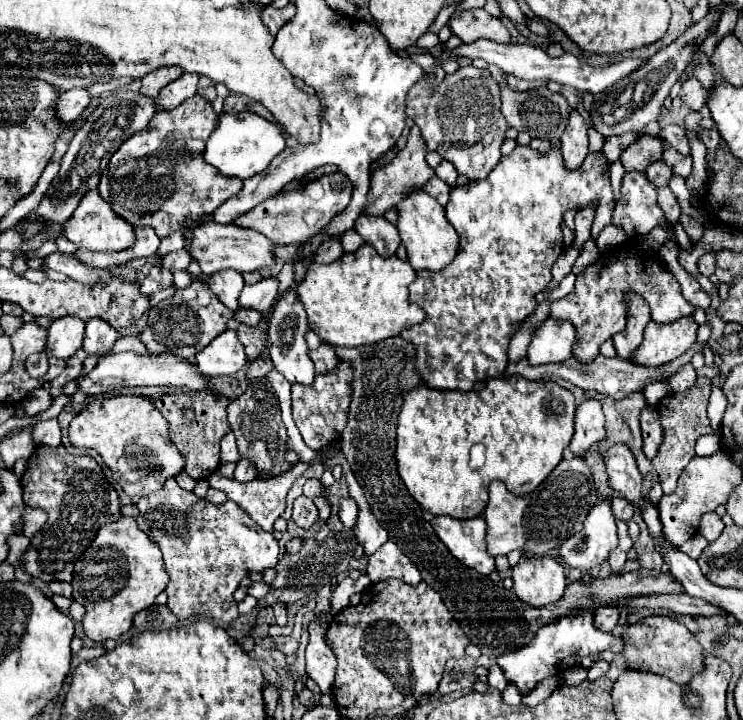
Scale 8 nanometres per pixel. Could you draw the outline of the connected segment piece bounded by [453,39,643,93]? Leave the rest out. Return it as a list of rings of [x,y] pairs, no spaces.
[[[479,39],[475,43],[469,43],[469,45],[461,45],[457,49],[453,49],[453,55],[463,55],[463,57],[469,57],[469,59],[475,59],[475,57],[481,57],[485,59],[487,63],[491,65],[497,65],[499,69],[503,69],[505,73],[511,73],[515,75],[517,79],[527,79],[527,81],[535,81],[535,79],[541,79],[541,81],[557,81],[561,85],[571,85],[575,87],[577,91],[589,91],[589,93],[601,93],[605,91],[607,87],[611,87],[613,83],[617,83],[621,77],[627,77],[629,73],[633,73],[639,65],[643,65],[641,59],[623,59],[621,63],[613,63],[613,65],[607,65],[607,67],[591,67],[587,63],[581,63],[575,55],[571,53],[563,53],[561,57],[553,59],[545,53],[543,47],[539,45],[517,45],[517,43],[509,43],[509,45],[503,45],[503,43],[495,43],[495,41],[489,41],[489,39]]]

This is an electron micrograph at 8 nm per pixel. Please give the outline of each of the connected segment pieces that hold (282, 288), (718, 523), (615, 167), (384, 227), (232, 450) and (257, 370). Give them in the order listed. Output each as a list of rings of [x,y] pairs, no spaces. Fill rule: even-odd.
[[[285,263],[285,265],[283,265],[283,269],[281,269],[281,271],[279,271],[279,275],[277,275],[277,279],[279,279],[279,295],[281,295],[281,293],[285,293],[285,291],[295,283],[295,279],[299,277],[299,275],[297,275],[297,271],[299,271],[297,263],[295,263],[295,267],[291,267],[289,263]]]
[[[705,513],[700,520],[699,533],[701,533],[707,541],[715,541],[715,539],[721,535],[723,527],[725,527],[725,525],[723,525],[723,521],[721,521],[721,517],[719,517],[717,513]]]
[[[618,159],[617,161],[611,164],[610,179],[614,191],[613,201],[615,205],[617,204],[617,201],[619,201],[619,199],[621,198],[620,189],[621,189],[622,178],[624,174],[625,174],[625,170],[624,167],[622,166],[620,159]]]
[[[361,215],[355,221],[355,231],[363,237],[367,245],[373,245],[381,257],[395,255],[401,239],[397,227],[389,223],[385,217],[375,215]]]
[[[229,433],[227,437],[221,439],[221,463],[237,463],[241,459],[237,443],[235,443],[235,435]]]
[[[265,355],[265,357],[257,357],[255,361],[249,361],[247,365],[247,377],[249,379],[259,379],[259,377],[265,377],[269,371],[273,371],[275,367],[273,367],[273,363],[271,363],[271,357],[269,355]]]

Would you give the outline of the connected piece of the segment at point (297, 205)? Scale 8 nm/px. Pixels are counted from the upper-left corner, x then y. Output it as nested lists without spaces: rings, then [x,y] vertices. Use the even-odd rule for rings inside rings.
[[[343,173],[321,175],[319,179],[303,185],[297,191],[279,193],[279,195],[269,197],[259,207],[241,215],[235,221],[235,225],[251,227],[251,229],[267,235],[277,245],[299,243],[303,239],[317,235],[321,231],[321,227],[325,227],[339,211],[343,211],[351,199],[351,193],[353,193],[353,183],[349,181],[347,175],[343,175]]]

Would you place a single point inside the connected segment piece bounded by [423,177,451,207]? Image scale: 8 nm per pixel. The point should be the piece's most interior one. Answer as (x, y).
(436, 188)

